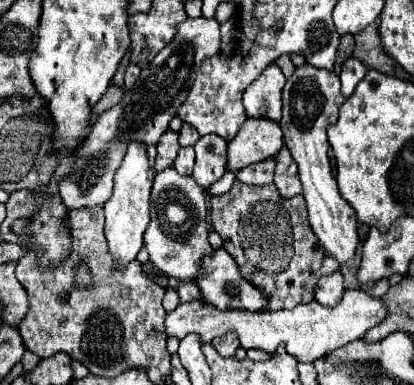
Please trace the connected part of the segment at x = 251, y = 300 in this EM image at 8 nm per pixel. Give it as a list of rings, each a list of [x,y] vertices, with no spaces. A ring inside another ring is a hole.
[[[215,250],[213,256],[209,256],[207,260],[203,260],[203,276],[199,278],[197,286],[201,288],[201,296],[213,304],[219,310],[249,310],[249,312],[263,312],[267,306],[267,294],[263,294],[263,290],[255,288],[251,282],[247,282],[235,260],[223,250]]]

